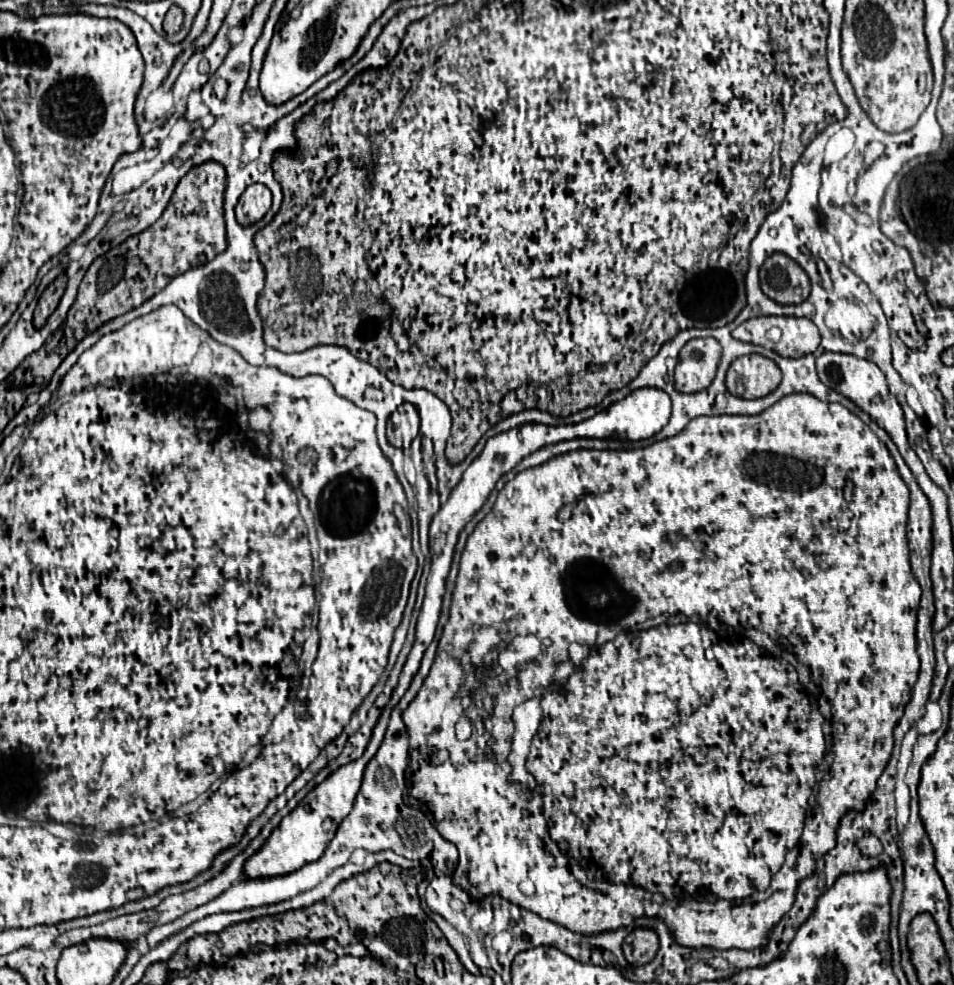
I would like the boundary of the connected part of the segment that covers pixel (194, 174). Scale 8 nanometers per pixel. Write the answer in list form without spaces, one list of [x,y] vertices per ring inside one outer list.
[[[207,161],[193,167],[179,181],[173,199],[169,201],[159,221],[155,221],[149,229],[129,237],[123,245],[111,249],[109,253],[91,263],[63,325],[45,341],[39,351],[31,353],[15,369],[15,373],[43,373],[41,377],[45,381],[51,381],[55,369],[77,347],[81,339],[91,335],[103,323],[143,305],[147,299],[159,293],[173,277],[185,273],[187,269],[199,267],[201,263],[207,263],[215,255],[223,253],[227,249],[223,191],[225,169],[219,163]]]

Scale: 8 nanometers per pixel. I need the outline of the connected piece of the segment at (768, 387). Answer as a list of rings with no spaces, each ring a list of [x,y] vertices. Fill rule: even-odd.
[[[745,355],[731,363],[727,371],[727,389],[729,393],[736,393],[745,399],[761,399],[773,393],[781,383],[779,367],[761,355]],[[745,387],[745,393],[744,393]]]

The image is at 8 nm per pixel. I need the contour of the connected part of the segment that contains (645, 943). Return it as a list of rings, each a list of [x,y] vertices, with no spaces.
[[[647,929],[631,931],[623,941],[623,953],[629,965],[645,965],[649,963],[659,949],[657,933]]]

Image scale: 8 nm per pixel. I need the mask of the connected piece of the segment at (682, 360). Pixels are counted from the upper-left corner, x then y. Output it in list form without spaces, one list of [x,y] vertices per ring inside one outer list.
[[[691,339],[679,353],[675,367],[675,389],[679,393],[697,393],[707,389],[715,377],[721,357],[721,345],[713,339]]]

